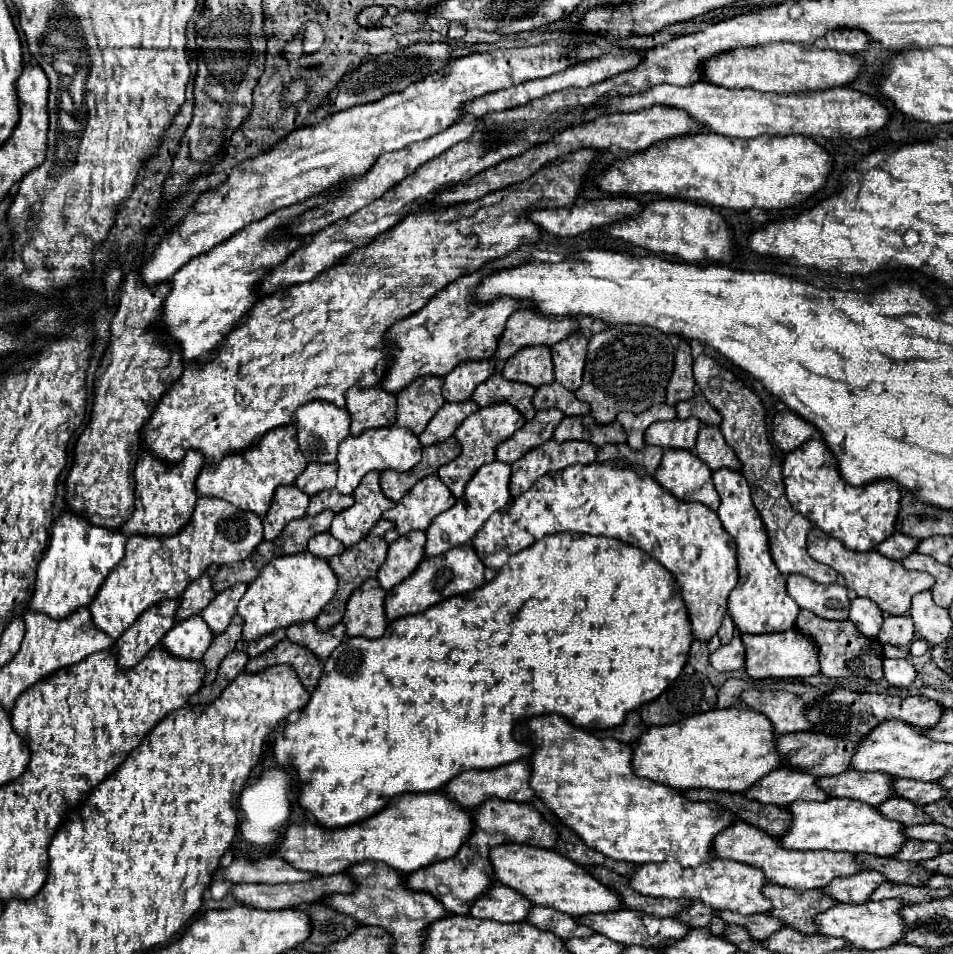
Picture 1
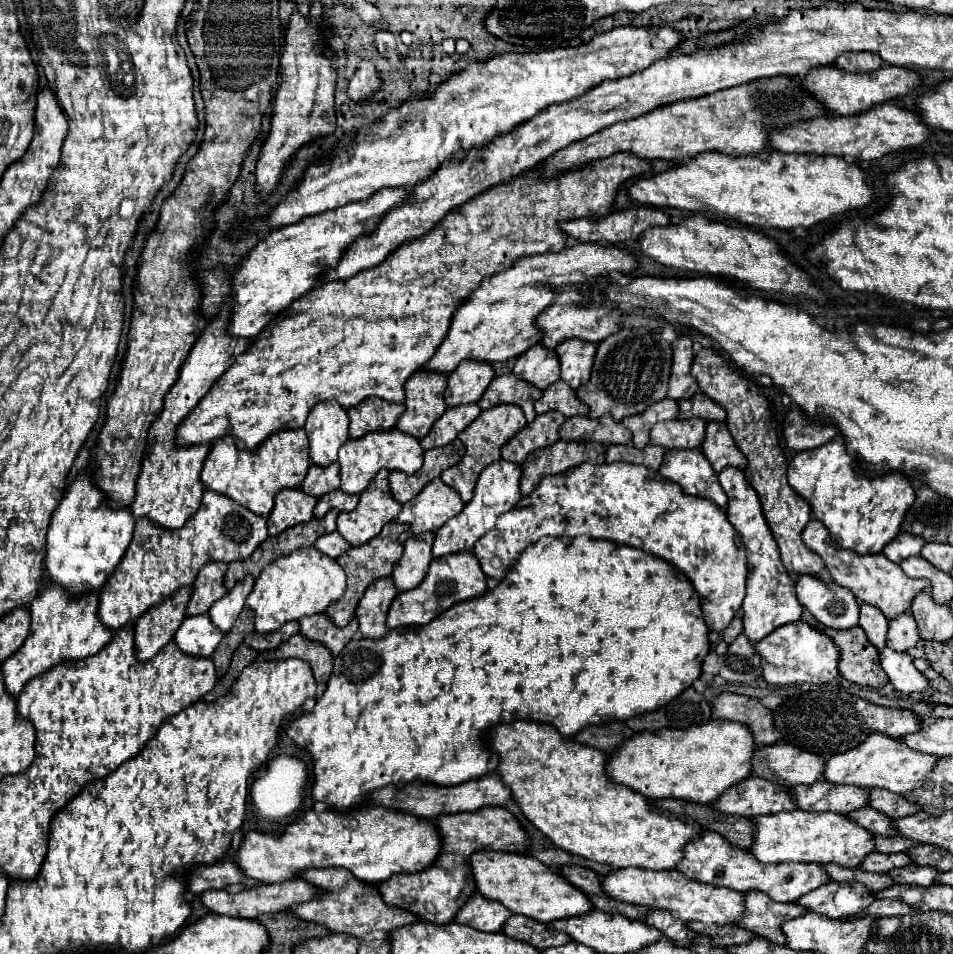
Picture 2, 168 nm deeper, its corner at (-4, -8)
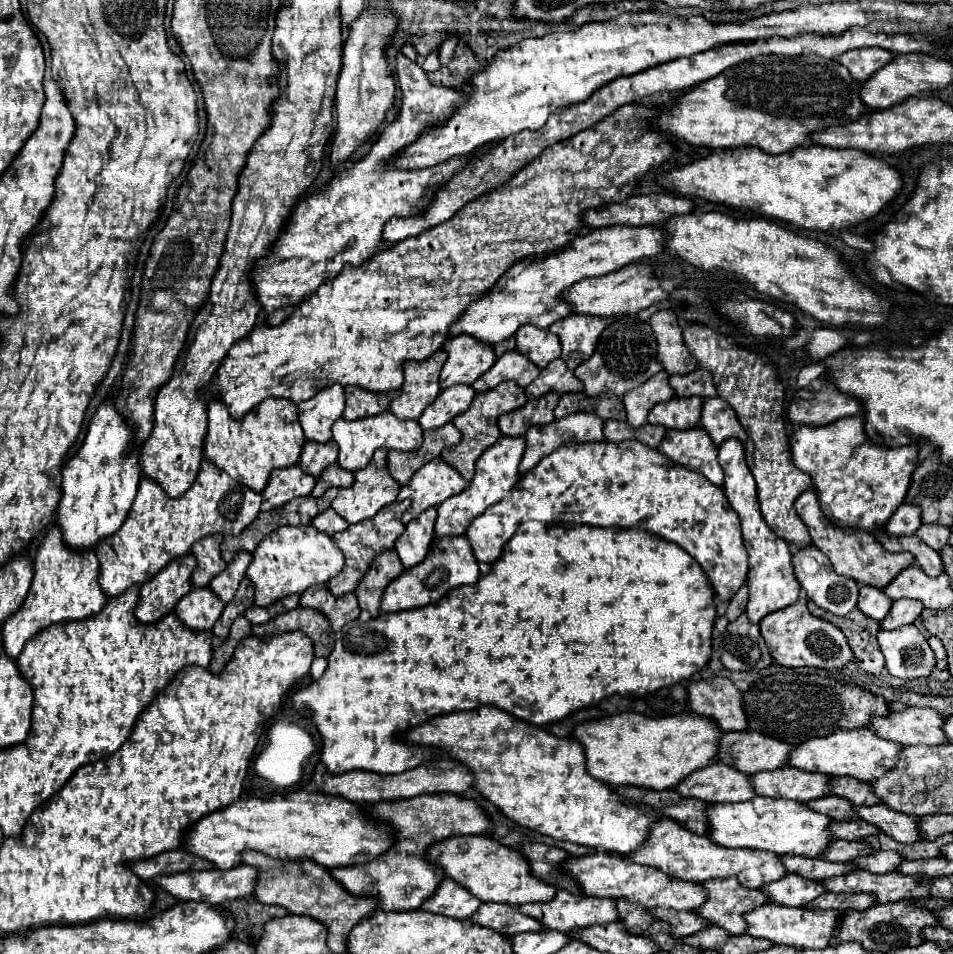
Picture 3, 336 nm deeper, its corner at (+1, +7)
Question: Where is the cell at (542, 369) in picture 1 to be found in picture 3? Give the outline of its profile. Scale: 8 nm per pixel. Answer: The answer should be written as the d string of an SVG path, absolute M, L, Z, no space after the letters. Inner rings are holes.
M523 325L517 333L517 351L533 361L539 369L545 369L553 359L561 357L559 337L549 329L537 329L533 325Z

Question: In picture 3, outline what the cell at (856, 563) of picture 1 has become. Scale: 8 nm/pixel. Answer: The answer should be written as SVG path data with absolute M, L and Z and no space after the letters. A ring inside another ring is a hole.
M811 489L801 493L801 497L795 501L795 511L801 517L801 521L805 523L805 527L809 529L813 545L823 555L827 555L835 573L839 573L843 577L851 577L851 579L855 579L857 583L863 583L863 585L885 589L891 583L891 577L895 577L895 573L901 573L903 569L907 569L915 563L911 553L889 553L887 549L883 549L883 545L871 533L831 525L831 521L827 521L823 517L819 503L817 503L817 495Z

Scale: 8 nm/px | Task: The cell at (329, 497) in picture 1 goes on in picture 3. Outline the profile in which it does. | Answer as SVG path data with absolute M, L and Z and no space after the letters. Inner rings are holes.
M337 463L329 465L317 479L317 485L313 487L313 497L321 497L329 487L347 487L353 485L353 473L341 469Z

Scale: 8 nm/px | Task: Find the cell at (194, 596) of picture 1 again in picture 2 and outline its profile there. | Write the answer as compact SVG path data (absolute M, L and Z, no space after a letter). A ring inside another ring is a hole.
M208 562L204 564L204 568L200 568L188 602L188 610L186 610L188 616L206 614L210 606L228 592L224 586L224 570L218 564L220 562Z

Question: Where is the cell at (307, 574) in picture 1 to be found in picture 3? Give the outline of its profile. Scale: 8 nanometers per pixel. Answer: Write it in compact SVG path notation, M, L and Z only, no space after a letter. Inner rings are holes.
M313 525L307 527L279 527L267 535L253 551L253 561L247 577L255 585L255 605L267 607L293 593L303 593L311 585L325 585L343 569L345 557L333 539Z

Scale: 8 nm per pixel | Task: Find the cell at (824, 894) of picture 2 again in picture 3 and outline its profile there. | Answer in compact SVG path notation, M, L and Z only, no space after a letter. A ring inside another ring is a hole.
M789 873L779 881L773 881L769 885L763 885L763 893L769 895L771 901L789 905L789 907L803 907L811 903L815 897L823 895L825 889L819 881L807 881L805 877L799 877L797 873Z

